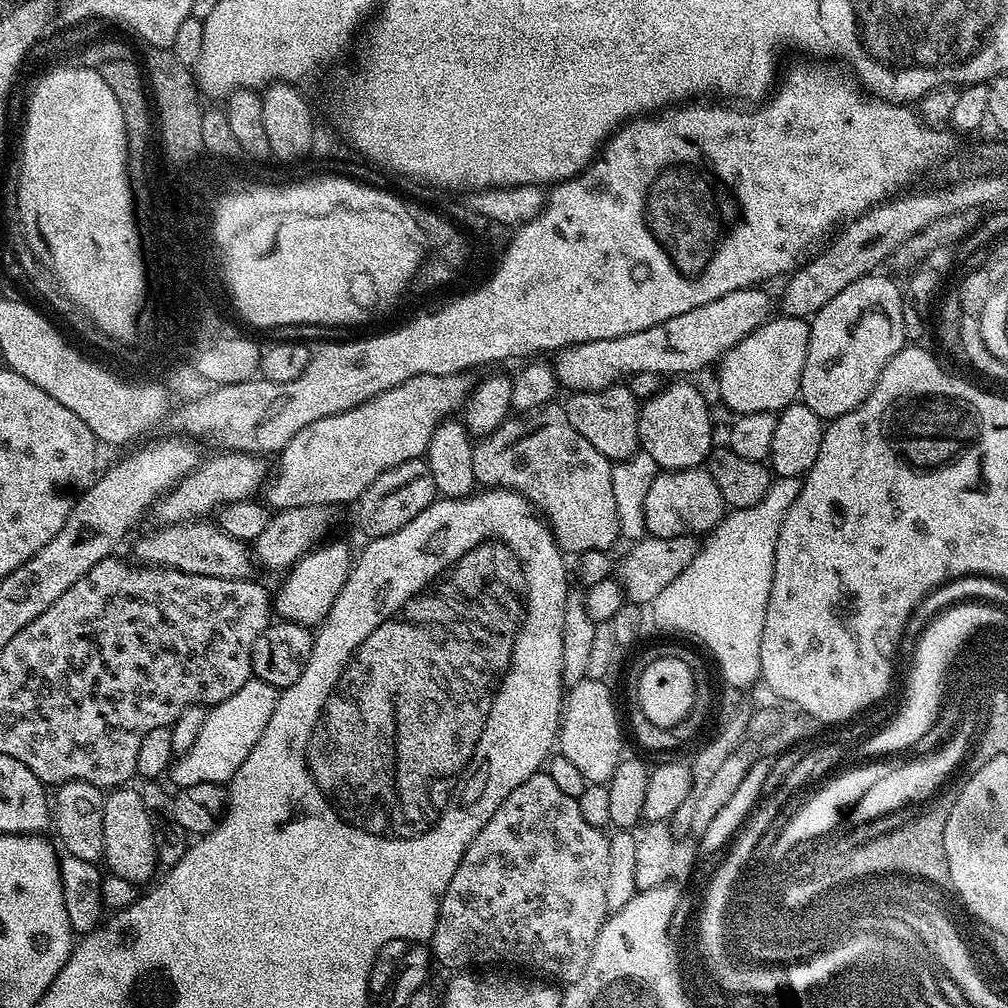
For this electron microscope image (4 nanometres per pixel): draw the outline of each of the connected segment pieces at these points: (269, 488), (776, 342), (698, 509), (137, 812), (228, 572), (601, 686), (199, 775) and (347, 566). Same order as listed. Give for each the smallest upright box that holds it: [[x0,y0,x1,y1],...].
[[266,374,469,509],[716,315,809,416],[644,466,726,538],[102,786,158,886],[135,520,254,580],[558,679,620,784],[170,679,278,790],[274,540,354,626]]

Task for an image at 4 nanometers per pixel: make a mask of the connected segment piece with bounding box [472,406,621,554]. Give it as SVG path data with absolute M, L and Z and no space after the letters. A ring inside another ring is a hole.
M549 407L540 418L540 425L529 432L515 418L509 418L473 447L477 485L511 488L526 497L544 517L561 552L608 552L611 544L621 539L611 481L613 461L598 454L570 426L559 407Z

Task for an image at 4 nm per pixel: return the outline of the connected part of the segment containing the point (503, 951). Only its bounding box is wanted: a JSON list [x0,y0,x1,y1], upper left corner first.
[430,770,610,986]

